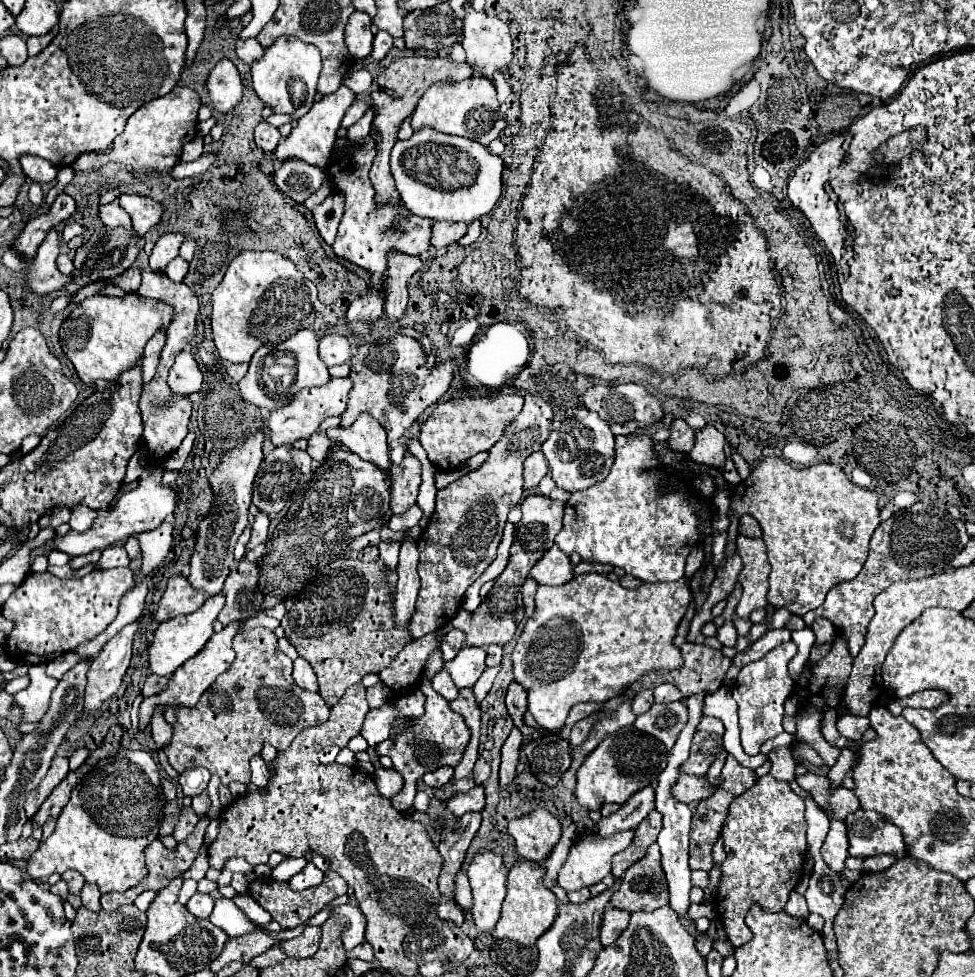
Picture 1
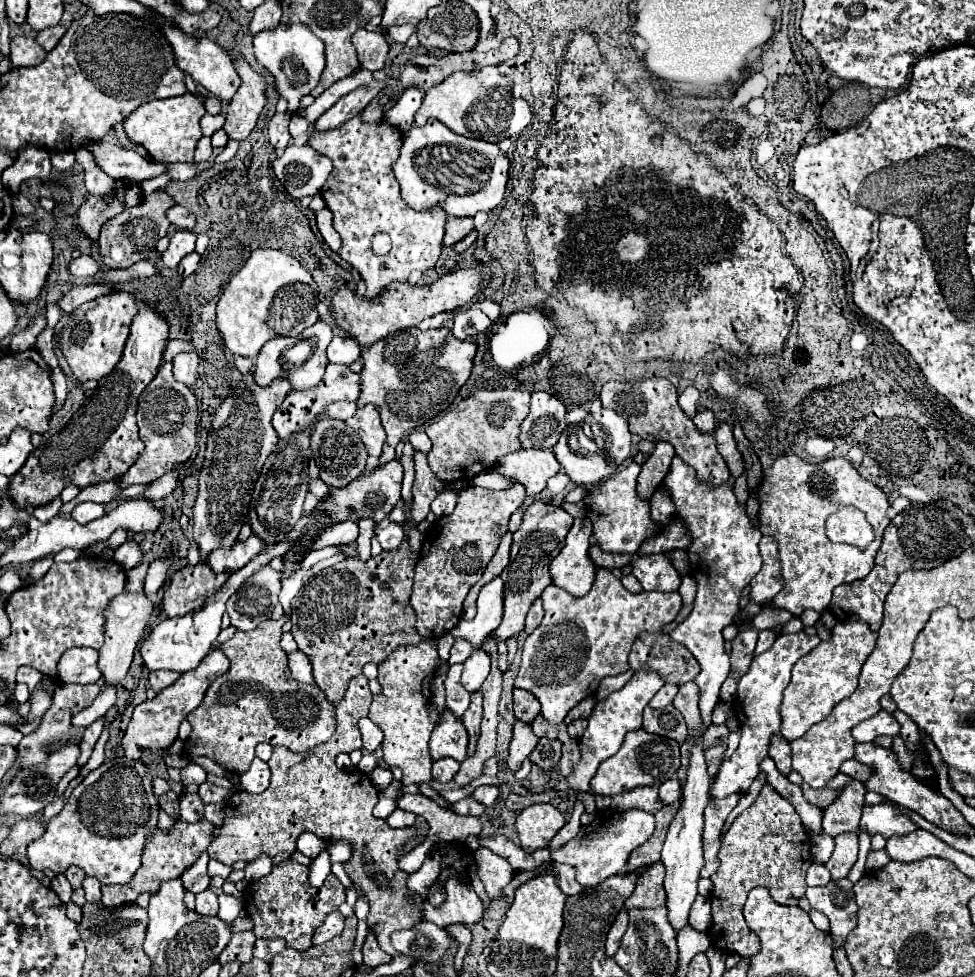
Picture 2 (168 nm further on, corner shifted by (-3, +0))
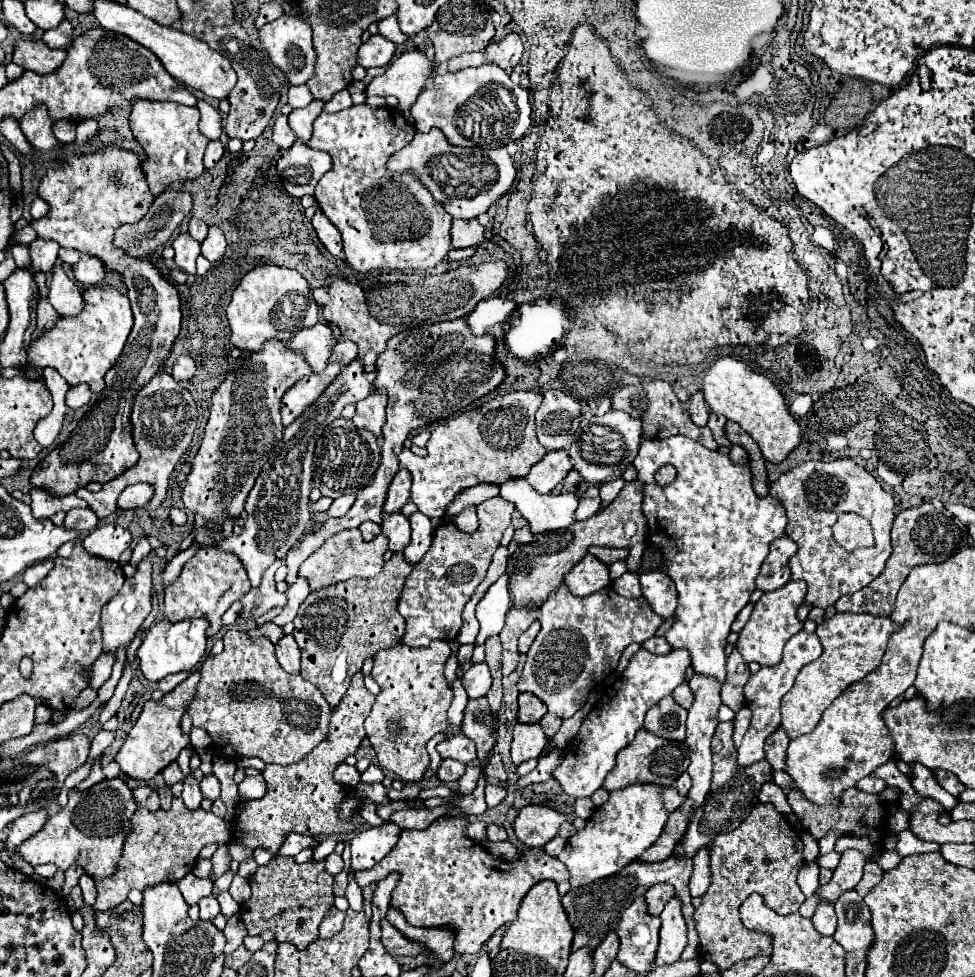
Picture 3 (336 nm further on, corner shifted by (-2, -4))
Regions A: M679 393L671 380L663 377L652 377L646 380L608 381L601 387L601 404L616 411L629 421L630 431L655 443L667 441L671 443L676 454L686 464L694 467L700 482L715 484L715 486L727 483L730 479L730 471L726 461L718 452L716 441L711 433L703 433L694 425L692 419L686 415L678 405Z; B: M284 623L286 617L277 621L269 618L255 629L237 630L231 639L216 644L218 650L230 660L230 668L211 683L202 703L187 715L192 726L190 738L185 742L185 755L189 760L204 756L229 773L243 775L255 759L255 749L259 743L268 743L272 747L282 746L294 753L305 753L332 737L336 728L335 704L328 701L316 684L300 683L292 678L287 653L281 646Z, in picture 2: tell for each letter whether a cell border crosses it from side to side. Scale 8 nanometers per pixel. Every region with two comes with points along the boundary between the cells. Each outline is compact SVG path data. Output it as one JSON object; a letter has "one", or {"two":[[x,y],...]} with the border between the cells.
{"A":"one","B":"one"}

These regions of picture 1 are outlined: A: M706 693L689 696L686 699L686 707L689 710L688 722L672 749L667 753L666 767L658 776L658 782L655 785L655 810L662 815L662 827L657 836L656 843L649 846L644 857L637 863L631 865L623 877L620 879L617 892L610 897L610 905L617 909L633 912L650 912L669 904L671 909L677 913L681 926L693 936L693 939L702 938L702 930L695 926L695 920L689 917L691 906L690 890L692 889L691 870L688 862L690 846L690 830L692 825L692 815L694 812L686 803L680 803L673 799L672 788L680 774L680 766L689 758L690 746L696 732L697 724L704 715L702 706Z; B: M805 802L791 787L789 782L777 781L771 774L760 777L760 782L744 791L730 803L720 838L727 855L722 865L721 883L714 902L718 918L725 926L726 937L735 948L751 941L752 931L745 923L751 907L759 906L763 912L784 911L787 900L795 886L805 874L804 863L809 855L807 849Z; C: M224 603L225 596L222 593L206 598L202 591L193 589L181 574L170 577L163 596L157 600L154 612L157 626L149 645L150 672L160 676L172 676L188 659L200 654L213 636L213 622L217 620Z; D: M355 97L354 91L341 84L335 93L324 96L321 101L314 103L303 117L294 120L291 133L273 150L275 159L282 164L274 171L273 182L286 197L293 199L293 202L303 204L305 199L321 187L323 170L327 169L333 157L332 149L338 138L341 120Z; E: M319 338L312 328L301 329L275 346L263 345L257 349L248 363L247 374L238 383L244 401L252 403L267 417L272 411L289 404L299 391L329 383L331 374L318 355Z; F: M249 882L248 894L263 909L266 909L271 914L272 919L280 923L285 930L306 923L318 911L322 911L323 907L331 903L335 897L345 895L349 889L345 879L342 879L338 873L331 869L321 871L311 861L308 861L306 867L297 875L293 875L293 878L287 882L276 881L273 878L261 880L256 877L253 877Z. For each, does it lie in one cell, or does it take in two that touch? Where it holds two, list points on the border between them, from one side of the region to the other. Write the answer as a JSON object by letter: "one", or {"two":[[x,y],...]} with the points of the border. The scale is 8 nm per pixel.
{"A":{"two":[[656,843],[660,855],[660,865],[666,879],[669,903]]},"B":"one","C":{"two":[[206,598],[198,608],[189,614],[172,616],[157,625]]},"D":{"two":[[281,163],[290,159],[300,159],[318,166],[322,170]]},"E":"one","F":{"two":[[324,871],[322,880],[318,884],[302,890],[293,890],[286,882]]}}

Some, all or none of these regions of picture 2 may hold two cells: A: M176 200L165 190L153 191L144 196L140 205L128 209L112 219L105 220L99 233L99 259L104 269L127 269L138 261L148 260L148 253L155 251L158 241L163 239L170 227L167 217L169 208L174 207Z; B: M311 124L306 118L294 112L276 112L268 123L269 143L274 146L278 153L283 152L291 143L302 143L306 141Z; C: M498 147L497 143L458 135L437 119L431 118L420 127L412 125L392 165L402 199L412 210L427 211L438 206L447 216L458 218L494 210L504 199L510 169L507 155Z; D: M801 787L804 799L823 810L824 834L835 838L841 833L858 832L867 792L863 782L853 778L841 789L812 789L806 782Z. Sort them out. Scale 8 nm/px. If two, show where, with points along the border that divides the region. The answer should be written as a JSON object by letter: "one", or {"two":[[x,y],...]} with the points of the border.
{"A":"one","B":{"two":[[292,114],[288,123],[288,132],[292,142]]},"C":"one","D":{"two":[[841,789],[835,799],[823,810]]}}

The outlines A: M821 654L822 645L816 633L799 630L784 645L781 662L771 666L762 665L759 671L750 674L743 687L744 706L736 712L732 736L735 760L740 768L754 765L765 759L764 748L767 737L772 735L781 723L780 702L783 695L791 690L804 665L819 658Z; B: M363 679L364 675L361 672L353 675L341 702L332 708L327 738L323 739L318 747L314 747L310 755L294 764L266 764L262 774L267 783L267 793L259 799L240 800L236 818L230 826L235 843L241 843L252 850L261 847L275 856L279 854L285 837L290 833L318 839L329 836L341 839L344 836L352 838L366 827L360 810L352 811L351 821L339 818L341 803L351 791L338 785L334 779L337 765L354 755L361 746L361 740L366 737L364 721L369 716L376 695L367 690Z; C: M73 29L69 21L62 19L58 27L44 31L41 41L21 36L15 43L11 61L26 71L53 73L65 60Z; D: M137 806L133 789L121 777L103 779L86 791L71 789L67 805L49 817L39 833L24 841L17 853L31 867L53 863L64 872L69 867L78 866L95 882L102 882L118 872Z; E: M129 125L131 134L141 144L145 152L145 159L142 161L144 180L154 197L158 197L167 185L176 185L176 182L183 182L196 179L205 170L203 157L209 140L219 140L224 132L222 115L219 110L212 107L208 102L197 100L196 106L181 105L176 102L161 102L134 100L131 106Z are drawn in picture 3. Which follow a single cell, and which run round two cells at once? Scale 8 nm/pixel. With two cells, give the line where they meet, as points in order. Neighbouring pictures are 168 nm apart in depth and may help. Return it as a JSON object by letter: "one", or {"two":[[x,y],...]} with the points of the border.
{"A":{"two":[[744,706],[750,711],[749,726],[744,732],[740,744],[735,749]]},"B":"one","C":{"two":[[41,41],[51,48],[64,48],[66,50]]},"D":"one","E":{"two":[[196,106],[199,111],[198,129],[209,139]]}}

